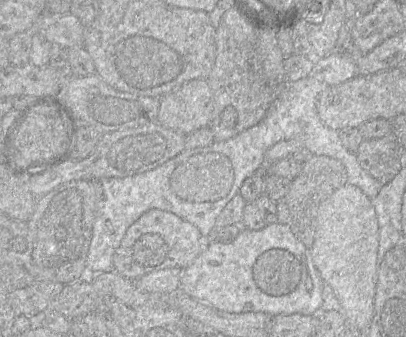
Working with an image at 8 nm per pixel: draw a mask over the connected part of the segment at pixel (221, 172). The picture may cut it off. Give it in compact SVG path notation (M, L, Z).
M314 76L297 81L285 79L264 118L236 136L183 150L162 165L141 174L100 179L103 196L93 223L86 261L87 275L113 271L113 255L127 229L151 209L171 212L196 226L204 239L211 238L217 217L224 207L239 193L244 180L266 163L265 152L282 140L296 140L312 155L326 155L339 160L346 169L347 183L359 187L370 199L375 198L383 185L360 166L355 154L343 146L338 131L325 126L318 116L316 100L326 86L329 85Z

